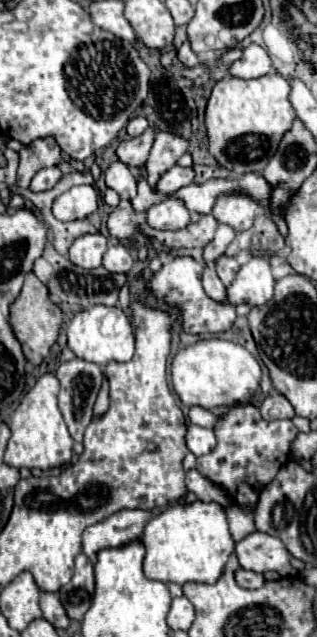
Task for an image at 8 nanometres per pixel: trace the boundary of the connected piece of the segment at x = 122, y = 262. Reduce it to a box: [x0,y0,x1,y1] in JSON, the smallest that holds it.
[104,243,132,273]

